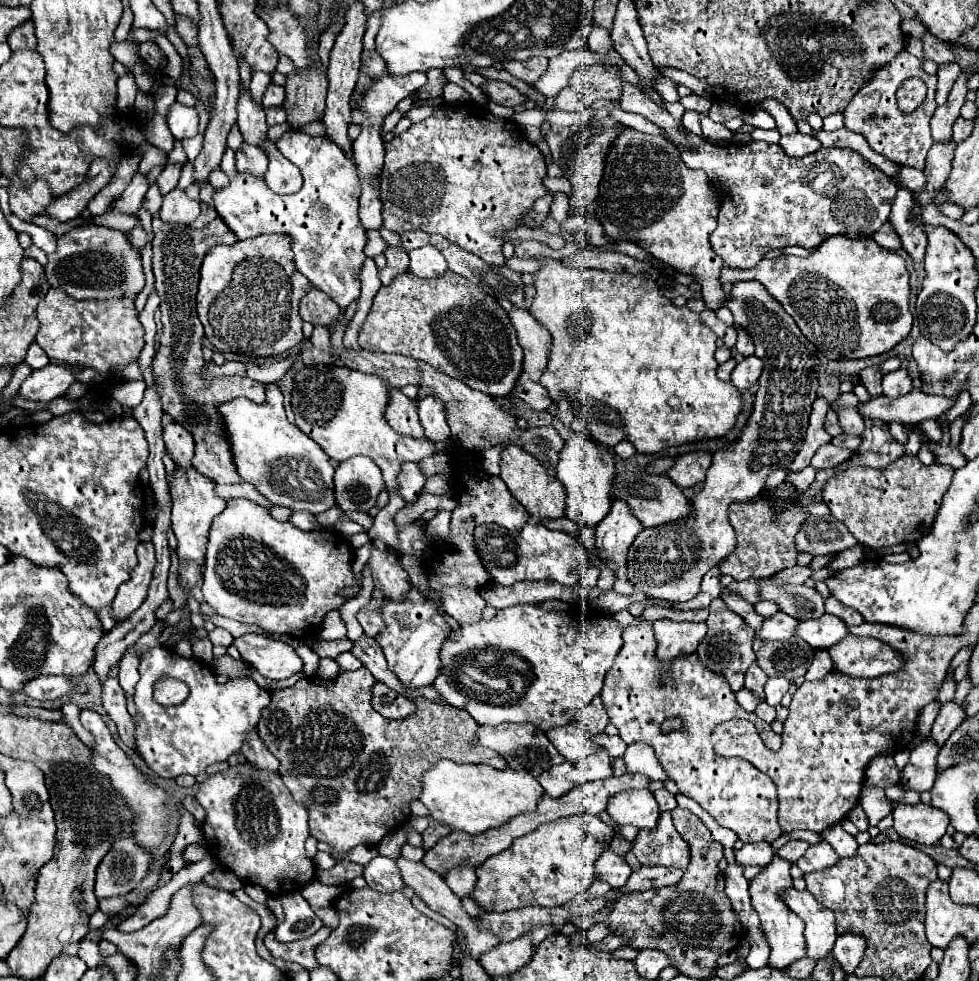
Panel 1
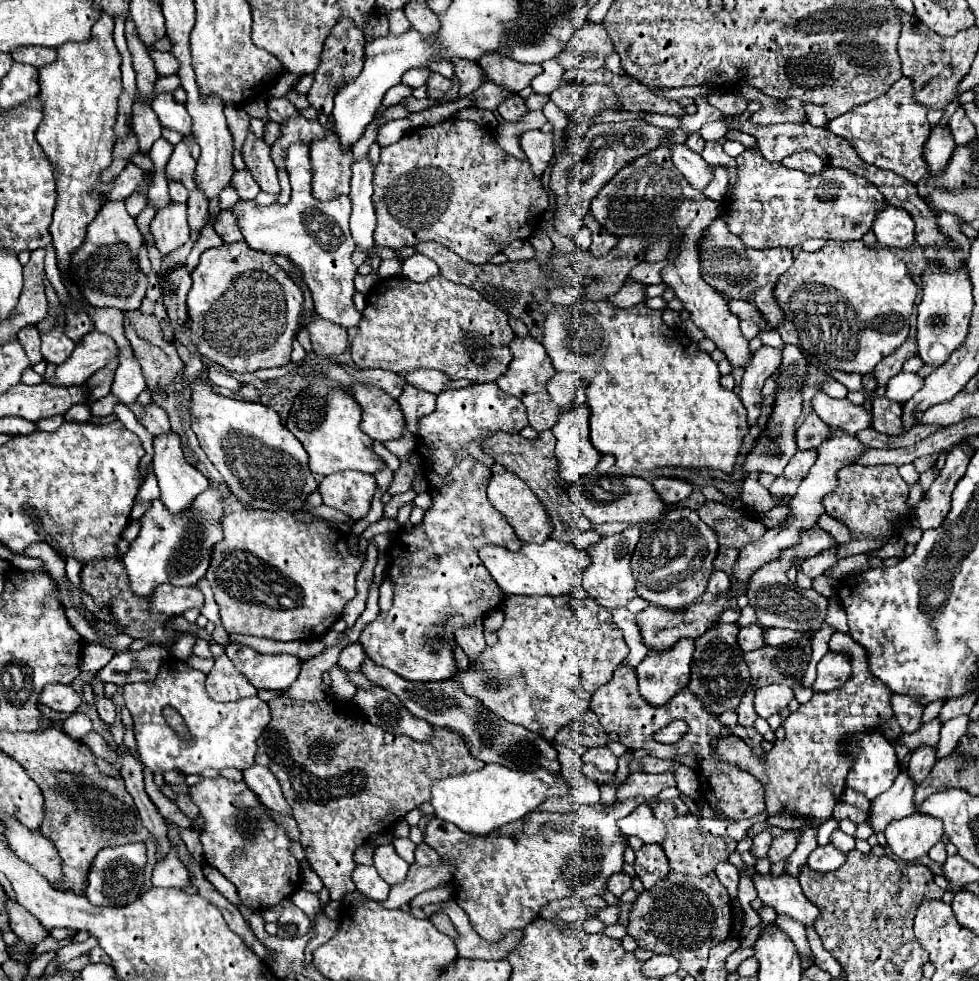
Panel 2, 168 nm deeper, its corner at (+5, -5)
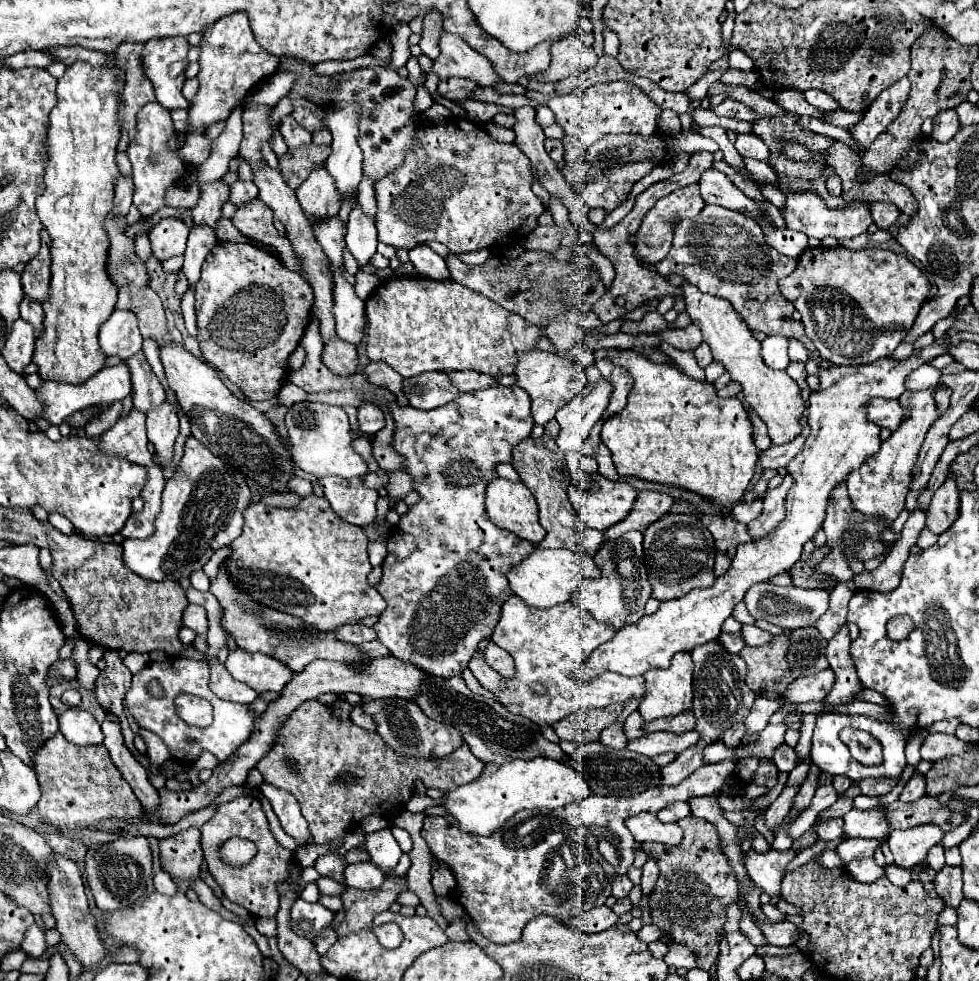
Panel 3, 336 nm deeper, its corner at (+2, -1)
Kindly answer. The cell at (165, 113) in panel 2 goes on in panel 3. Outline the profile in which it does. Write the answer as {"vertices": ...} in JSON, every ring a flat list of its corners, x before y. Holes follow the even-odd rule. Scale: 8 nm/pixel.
{"vertices":[[160,38,146,42,142,62,146,64,146,76,150,78,156,100,166,110,188,110,190,102,182,96,186,52,190,44,186,38]]}

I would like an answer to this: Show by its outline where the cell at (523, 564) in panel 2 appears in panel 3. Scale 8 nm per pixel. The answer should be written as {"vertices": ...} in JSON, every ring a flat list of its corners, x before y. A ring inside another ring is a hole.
{"vertices":[[534,548,530,556,526,556,520,564,512,566,506,572,512,592,536,608,550,608,570,600,570,596,578,590,582,578,598,578,598,576,600,568,594,564,592,556,584,552,572,552,566,548]]}

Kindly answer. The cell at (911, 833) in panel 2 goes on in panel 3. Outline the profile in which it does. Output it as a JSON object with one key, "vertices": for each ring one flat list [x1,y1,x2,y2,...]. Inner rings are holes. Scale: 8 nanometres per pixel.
{"vertices":[[922,824,908,830,892,830,888,844,894,862,902,868,912,868,926,860,928,850,944,838,944,830,936,824]]}

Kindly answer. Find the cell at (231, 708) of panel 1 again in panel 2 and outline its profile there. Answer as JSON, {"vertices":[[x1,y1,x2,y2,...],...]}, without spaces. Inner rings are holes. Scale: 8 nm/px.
{"vertices":[[169,658,161,664,155,680,125,684,123,698,135,722,135,738,141,762,151,772,177,770,183,774,201,774,205,768,251,768,255,764,253,758,257,752,257,738,271,720,269,706,257,696,227,704,213,702,205,692,205,674,175,658],[165,706,175,708,183,716,189,732,193,734,193,742,187,744,173,732,163,716]]}

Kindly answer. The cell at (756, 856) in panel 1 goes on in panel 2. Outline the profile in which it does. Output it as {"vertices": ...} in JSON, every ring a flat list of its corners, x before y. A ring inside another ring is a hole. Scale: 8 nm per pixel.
{"vertices":[[763,830,761,834,757,834,757,836,753,838,753,848,751,848,751,852,753,852,757,858,767,856,767,850,769,850,769,846,771,846,771,840,773,840,771,832,769,832,769,830]]}

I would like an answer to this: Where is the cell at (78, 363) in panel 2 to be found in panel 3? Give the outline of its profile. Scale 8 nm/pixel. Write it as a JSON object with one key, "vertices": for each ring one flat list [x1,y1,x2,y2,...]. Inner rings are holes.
{"vertices":[[114,310,114,314,100,326,100,350,106,356,130,358,142,350,142,336,138,332,138,320,132,312]]}

